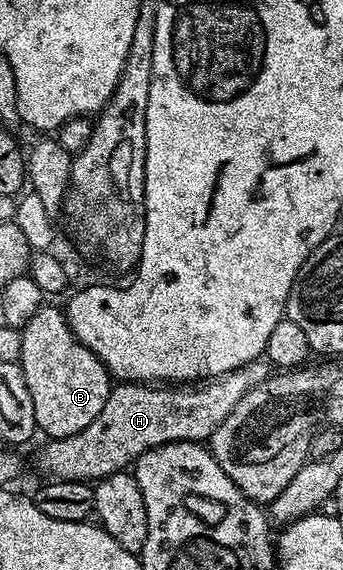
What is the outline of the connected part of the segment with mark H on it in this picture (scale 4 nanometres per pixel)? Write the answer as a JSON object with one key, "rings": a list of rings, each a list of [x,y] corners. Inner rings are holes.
{"rings":[[[264,362],[248,363],[226,375],[195,383],[150,385],[118,382],[110,390],[107,405],[79,433],[62,439],[49,439],[37,455],[37,467],[50,480],[93,483],[116,471],[132,468],[145,451],[164,443],[201,443],[212,440],[215,429],[252,387],[258,387],[271,374]]]}

